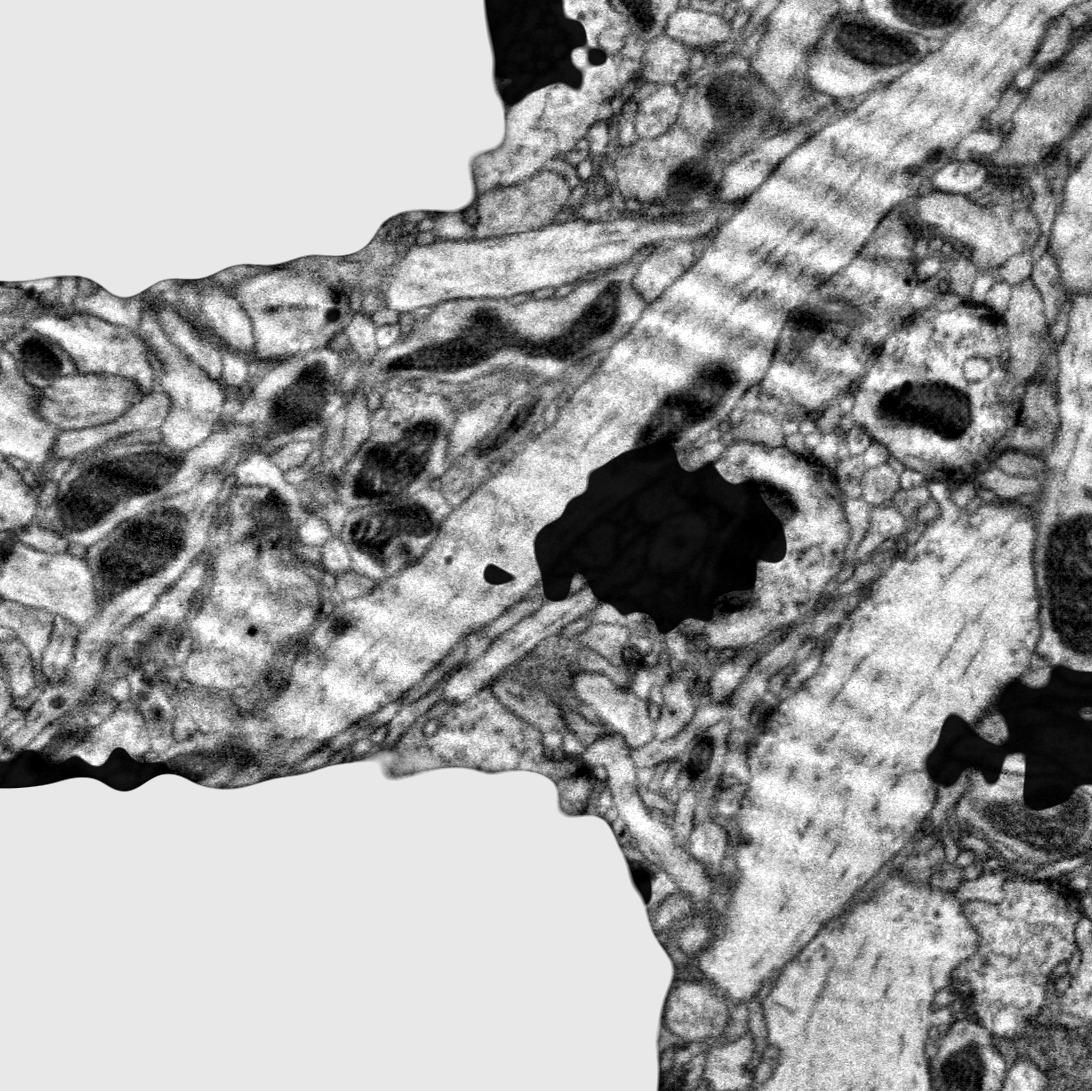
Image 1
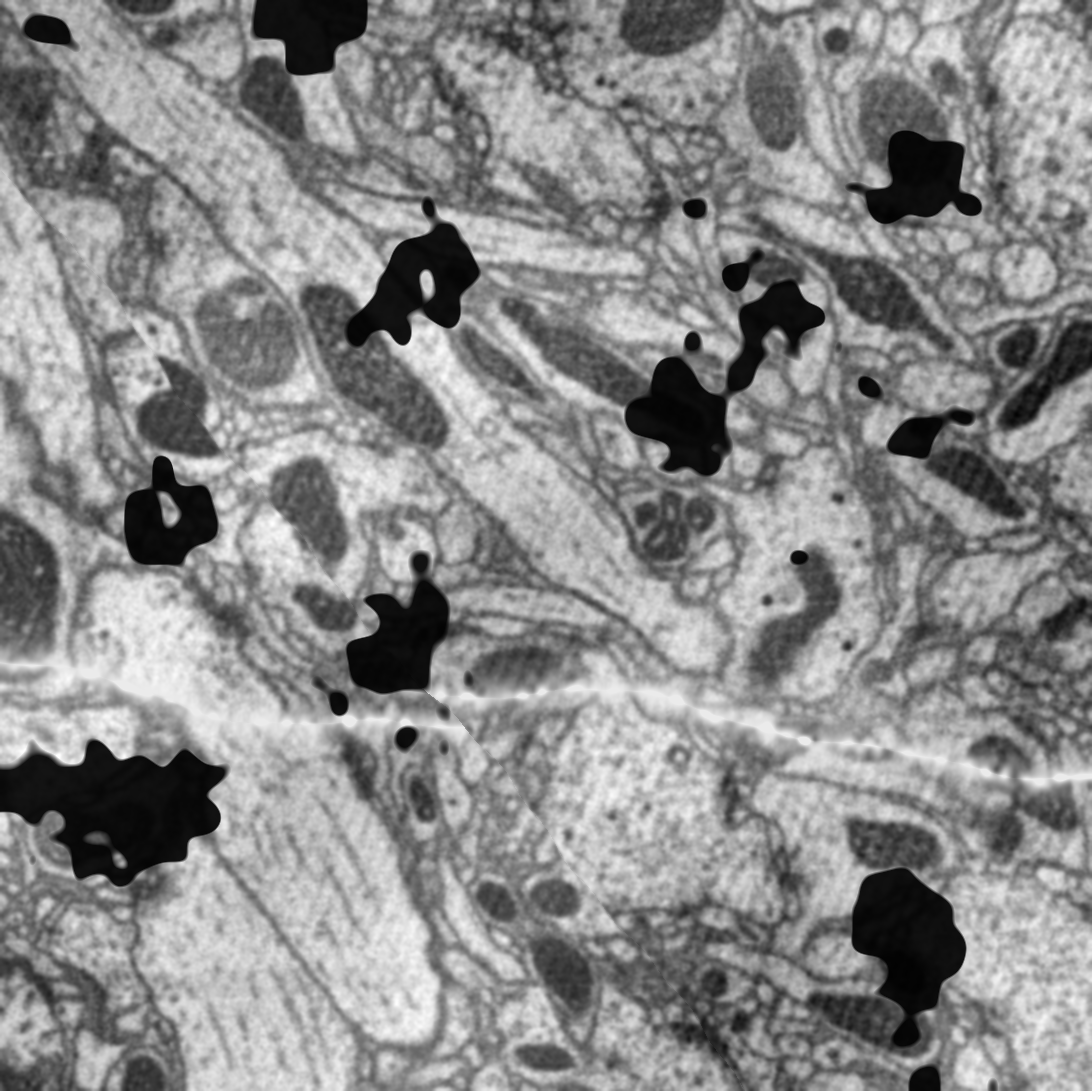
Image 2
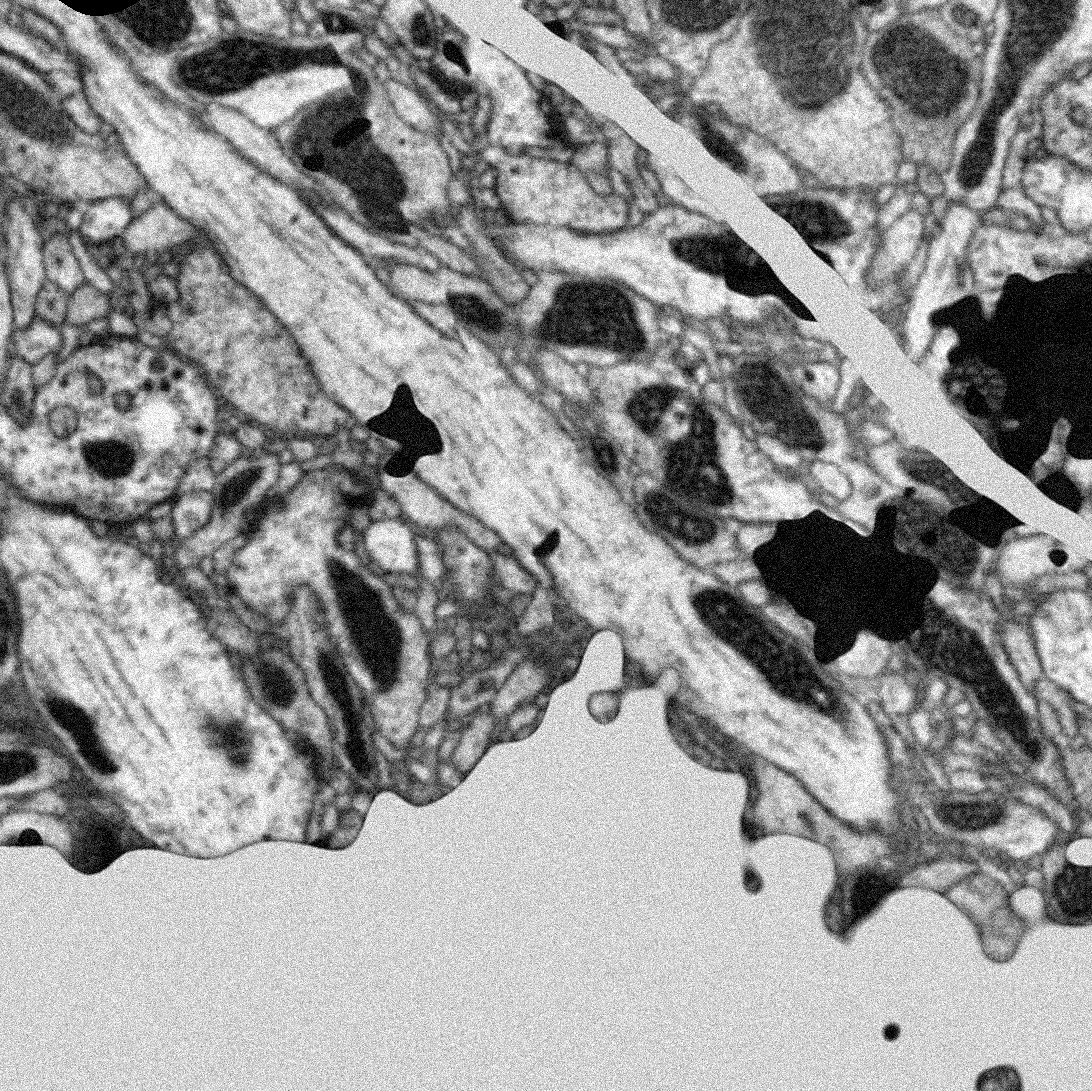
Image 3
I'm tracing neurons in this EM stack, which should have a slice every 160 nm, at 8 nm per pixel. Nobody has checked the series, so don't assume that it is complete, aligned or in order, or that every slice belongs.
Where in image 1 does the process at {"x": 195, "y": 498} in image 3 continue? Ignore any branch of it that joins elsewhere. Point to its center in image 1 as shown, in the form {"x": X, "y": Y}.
{"x": 878, "y": 484}

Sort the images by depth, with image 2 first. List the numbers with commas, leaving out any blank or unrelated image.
2, 1, 3

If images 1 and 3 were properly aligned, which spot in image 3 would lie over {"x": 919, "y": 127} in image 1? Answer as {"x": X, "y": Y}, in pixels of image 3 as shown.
{"x": 169, "y": 154}

